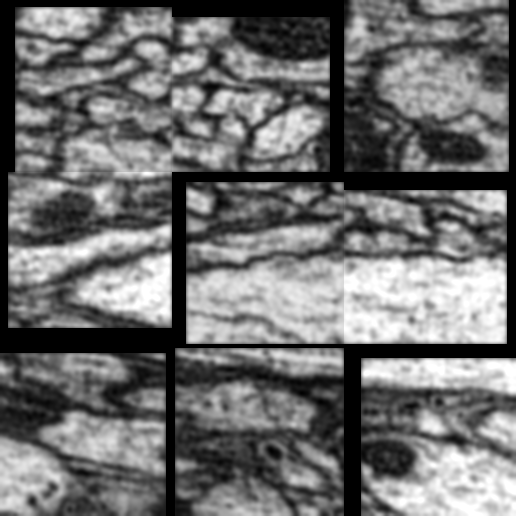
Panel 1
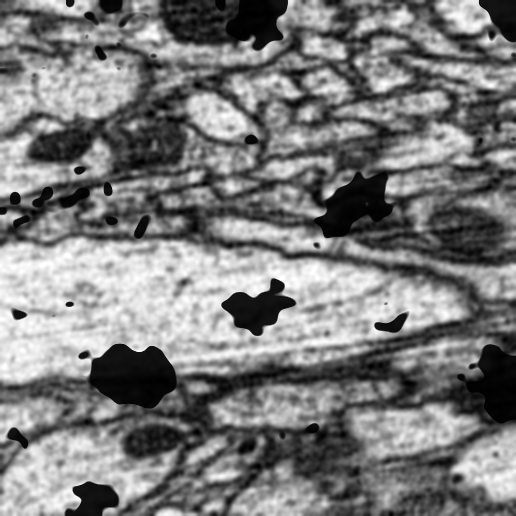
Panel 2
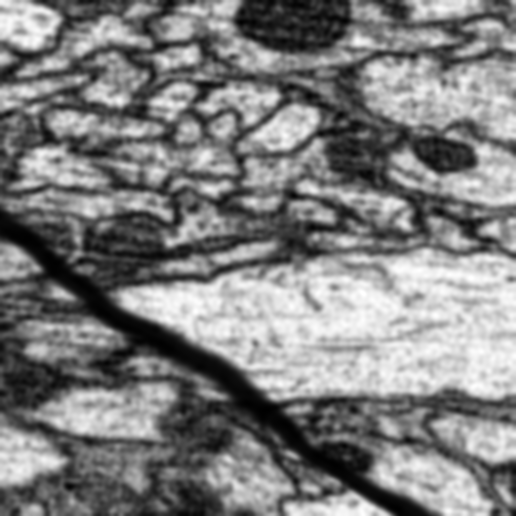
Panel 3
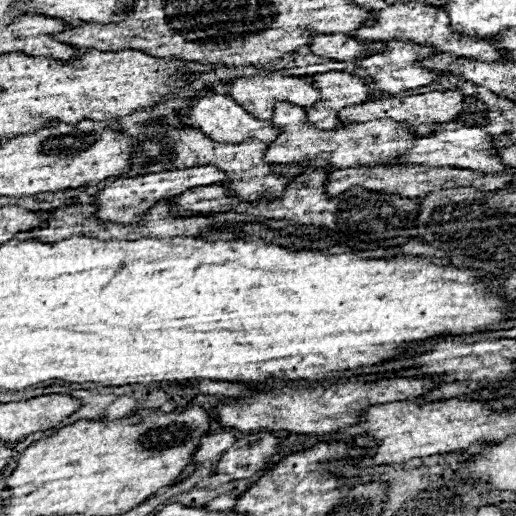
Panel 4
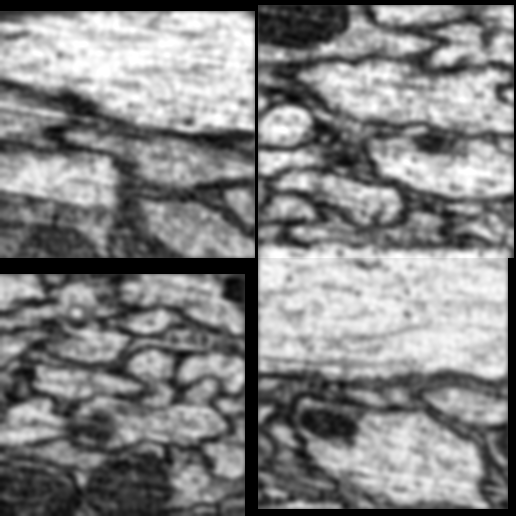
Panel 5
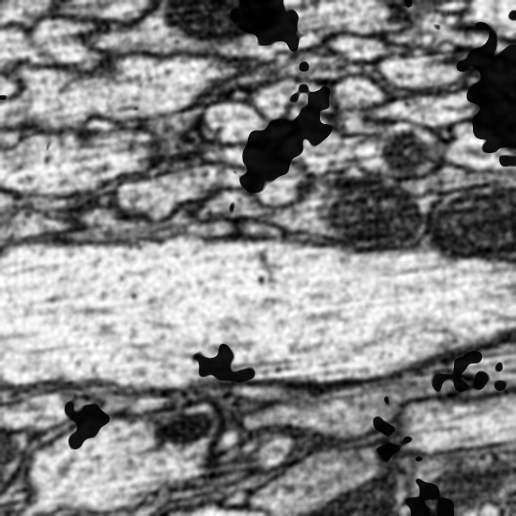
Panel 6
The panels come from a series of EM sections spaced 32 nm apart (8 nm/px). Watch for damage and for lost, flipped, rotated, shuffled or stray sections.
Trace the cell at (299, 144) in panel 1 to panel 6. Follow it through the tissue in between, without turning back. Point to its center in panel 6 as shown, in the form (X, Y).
(236, 124)

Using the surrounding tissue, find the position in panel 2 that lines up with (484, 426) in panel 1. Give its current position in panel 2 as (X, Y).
(48, 412)

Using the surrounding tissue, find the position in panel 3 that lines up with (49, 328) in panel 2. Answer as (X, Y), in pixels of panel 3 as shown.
(460, 336)

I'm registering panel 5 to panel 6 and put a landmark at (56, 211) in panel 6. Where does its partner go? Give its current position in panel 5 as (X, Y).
(457, 216)

